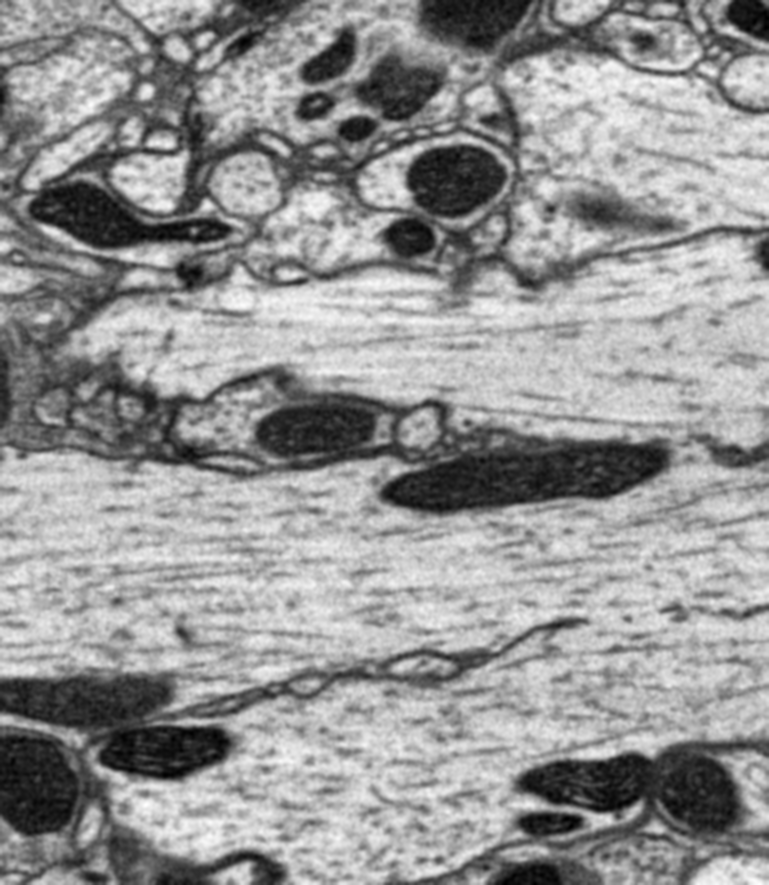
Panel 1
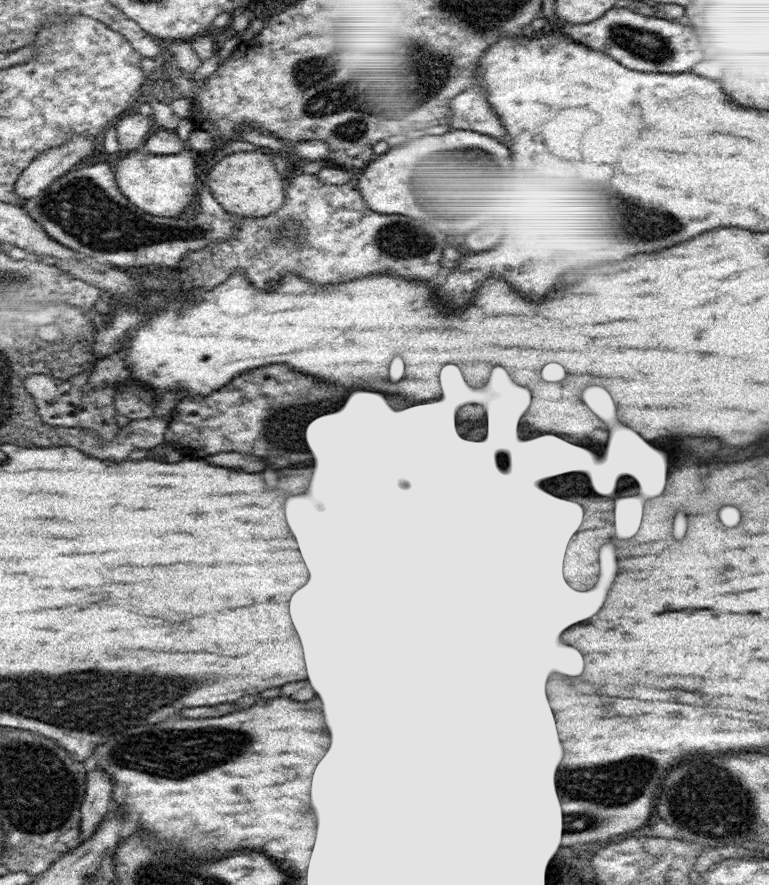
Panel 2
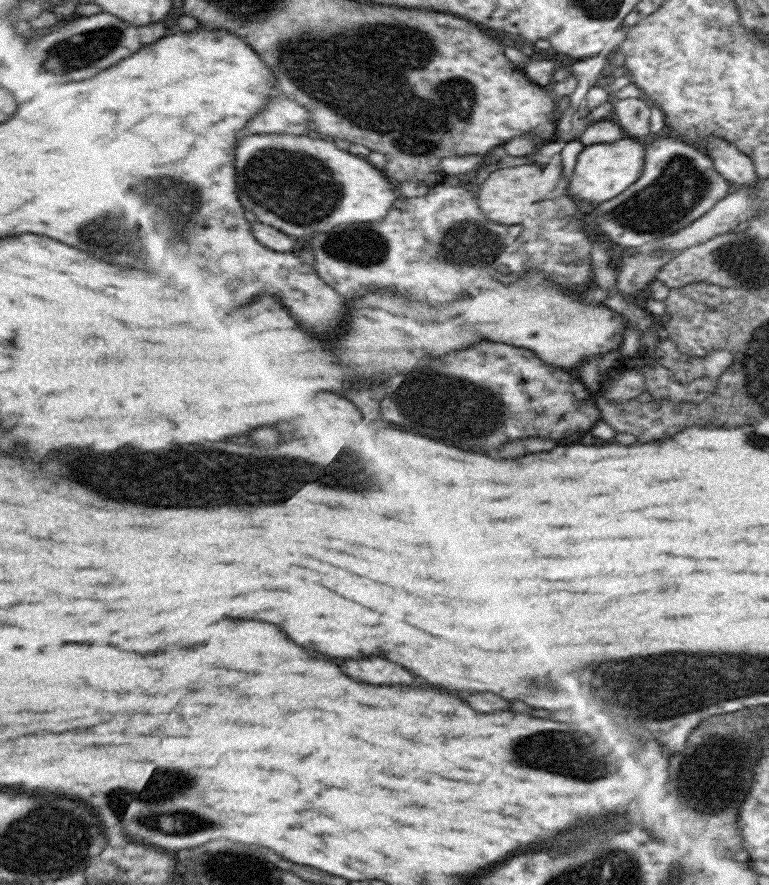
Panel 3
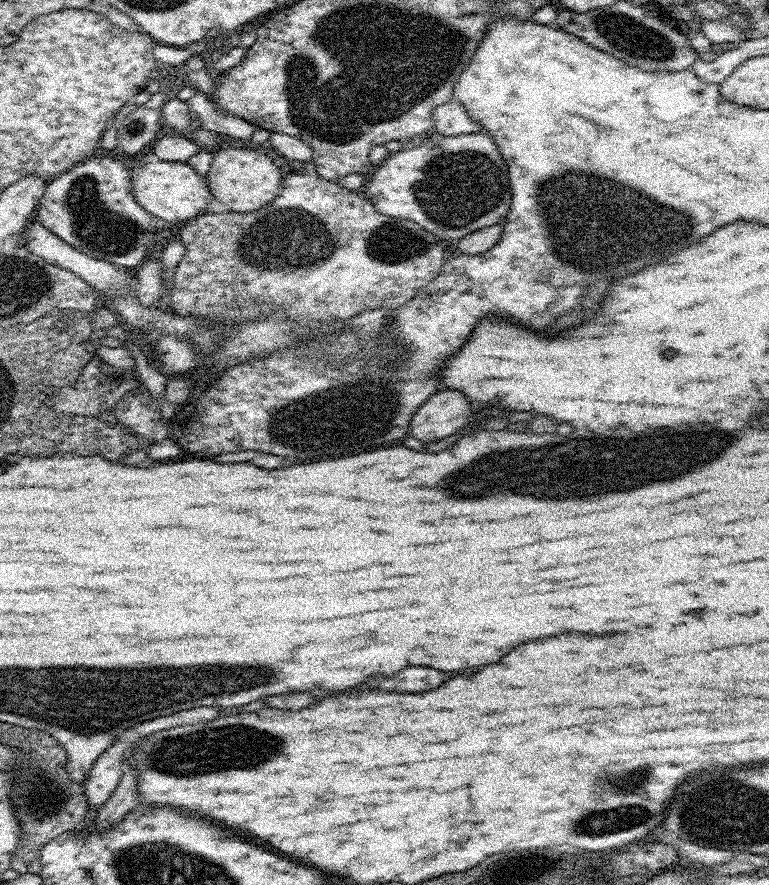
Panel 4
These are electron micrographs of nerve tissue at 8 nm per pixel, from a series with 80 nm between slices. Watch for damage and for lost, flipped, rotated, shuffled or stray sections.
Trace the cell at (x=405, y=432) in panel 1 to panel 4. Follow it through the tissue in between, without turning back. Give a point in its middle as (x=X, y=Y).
(x=442, y=415)

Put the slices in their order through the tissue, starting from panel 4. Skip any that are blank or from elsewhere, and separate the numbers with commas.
4, 3, 2, 1

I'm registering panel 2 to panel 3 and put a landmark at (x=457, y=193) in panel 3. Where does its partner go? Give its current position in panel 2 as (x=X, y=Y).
(x=302, y=180)

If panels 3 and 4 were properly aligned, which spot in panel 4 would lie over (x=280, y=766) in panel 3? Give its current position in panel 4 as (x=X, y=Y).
(x=485, y=775)

